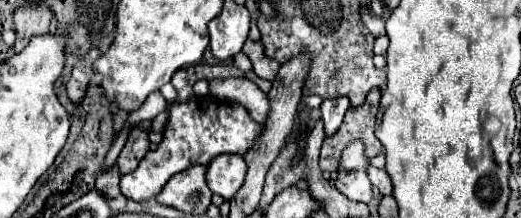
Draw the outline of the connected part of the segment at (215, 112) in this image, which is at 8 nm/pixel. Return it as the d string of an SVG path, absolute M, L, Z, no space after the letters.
M191 97L187 103L175 103L171 105L171 119L163 131L163 141L155 151L149 151L139 167L121 177L121 193L127 199L133 201L149 201L155 199L165 183L185 171L187 167L201 163L207 165L213 157L221 153L239 153L243 155L255 141L255 137L261 133L263 125L255 123L249 113L235 103L223 103L223 101L213 101L209 97Z

